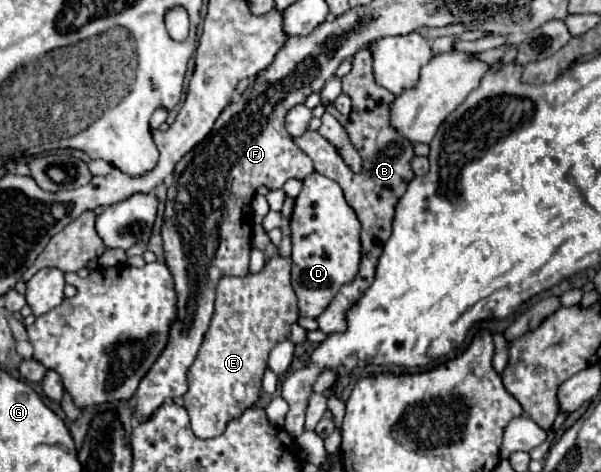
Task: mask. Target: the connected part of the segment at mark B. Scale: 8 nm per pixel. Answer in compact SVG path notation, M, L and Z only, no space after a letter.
M363 48L361 52L355 54L353 58L353 70L343 76L343 92L349 94L351 102L353 102L353 110L349 114L349 124L345 124L345 130L349 134L349 138L353 140L355 148L359 150L361 158L363 158L363 170L359 174L351 172L345 162L341 160L341 156L337 154L337 150L319 134L319 132L307 132L305 136L301 136L297 140L299 148L313 160L315 170L331 180L335 180L343 192L347 202L351 204L351 208L355 210L359 222L361 222L361 246L363 246L363 256L361 256L361 268L357 278L351 284L345 284L339 294L333 298L333 302L327 306L327 310L317 318L319 322L319 330L323 330L325 334L337 334L337 332L345 332L347 328L347 310L365 294L365 290L373 284L375 280L375 268L377 262L383 254L383 246L391 236L391 224L393 224L393 216L395 216L395 206L399 202L399 198L405 194L409 182L413 180L413 168L411 168L411 160L415 156L413 152L413 144L401 136L389 120L389 106L395 100L395 96L381 88L375 82L373 76L373 54L369 48Z

